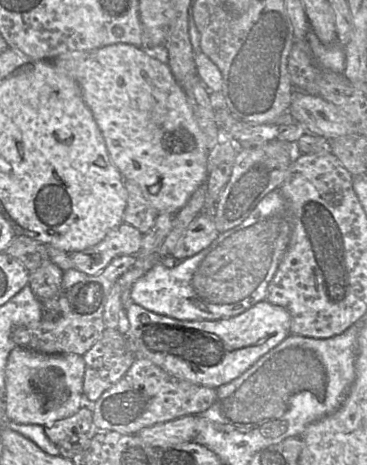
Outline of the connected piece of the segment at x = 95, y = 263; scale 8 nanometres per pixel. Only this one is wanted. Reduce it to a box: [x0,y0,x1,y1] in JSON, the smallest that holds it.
[69,223,143,276]

